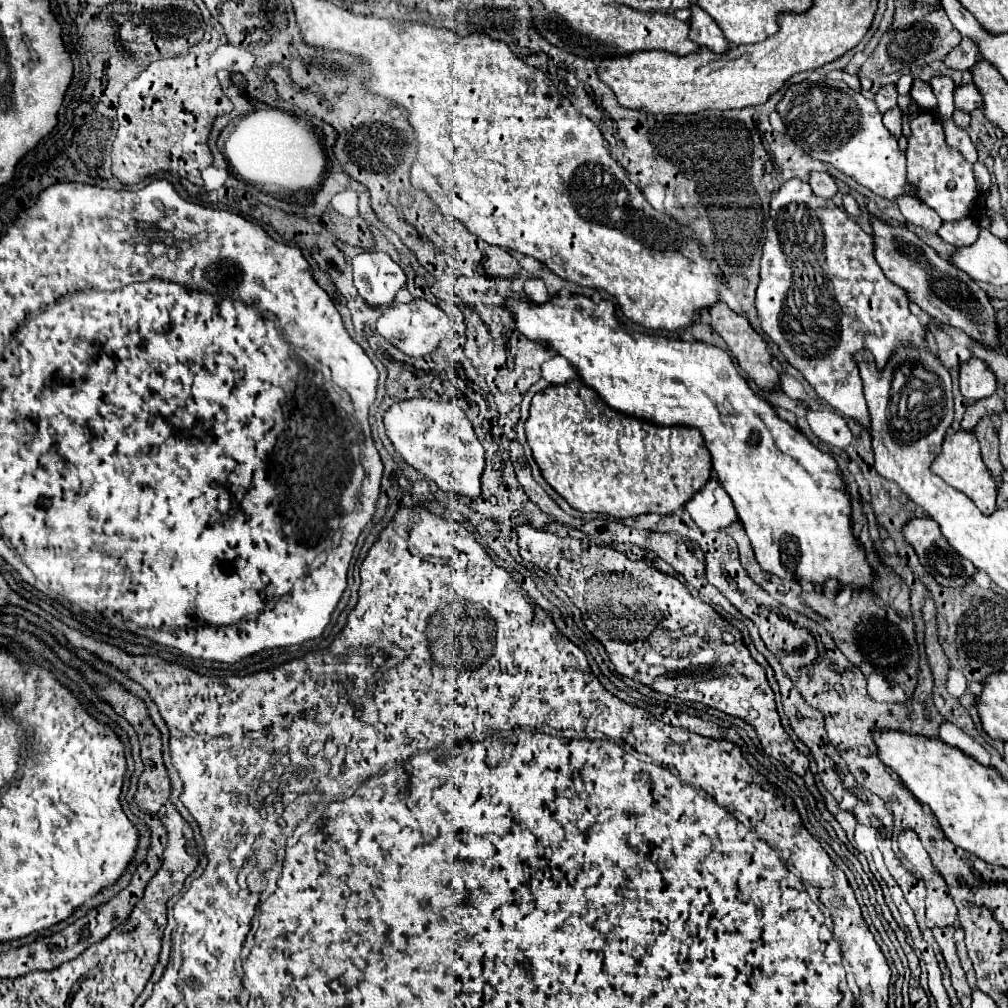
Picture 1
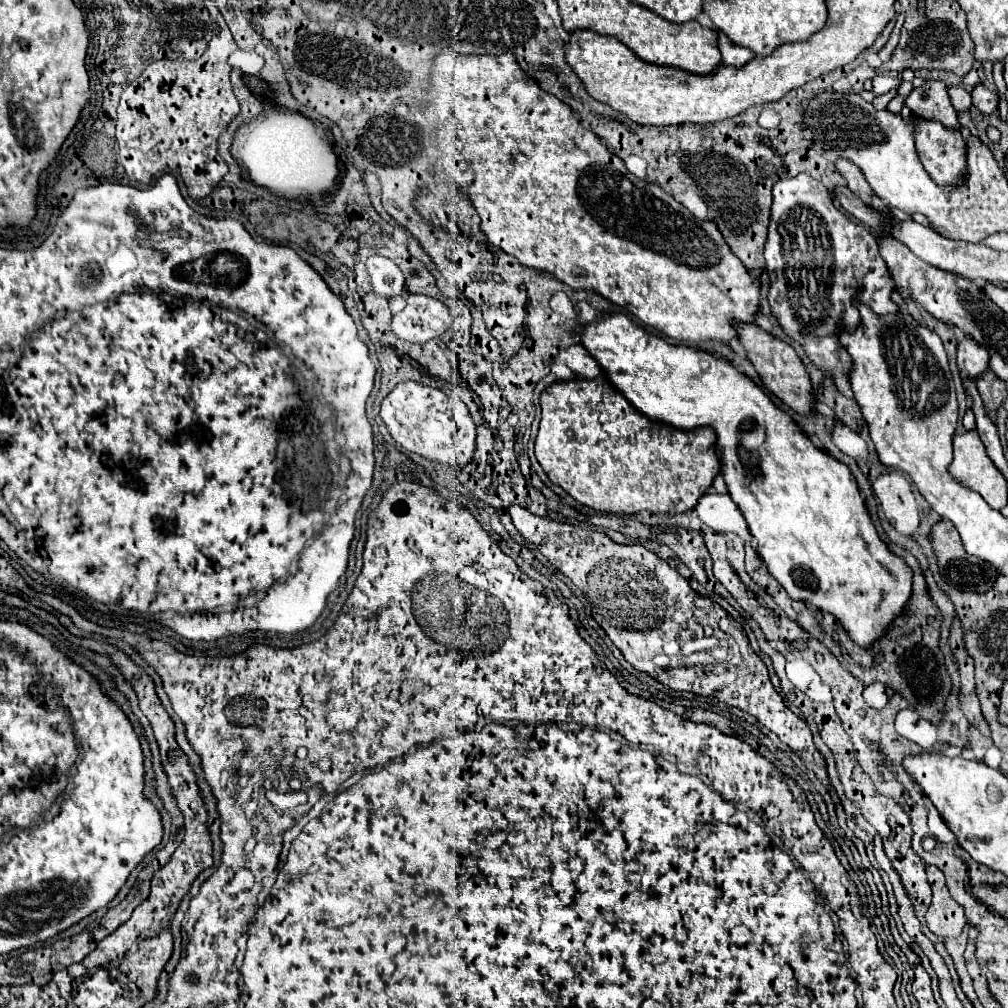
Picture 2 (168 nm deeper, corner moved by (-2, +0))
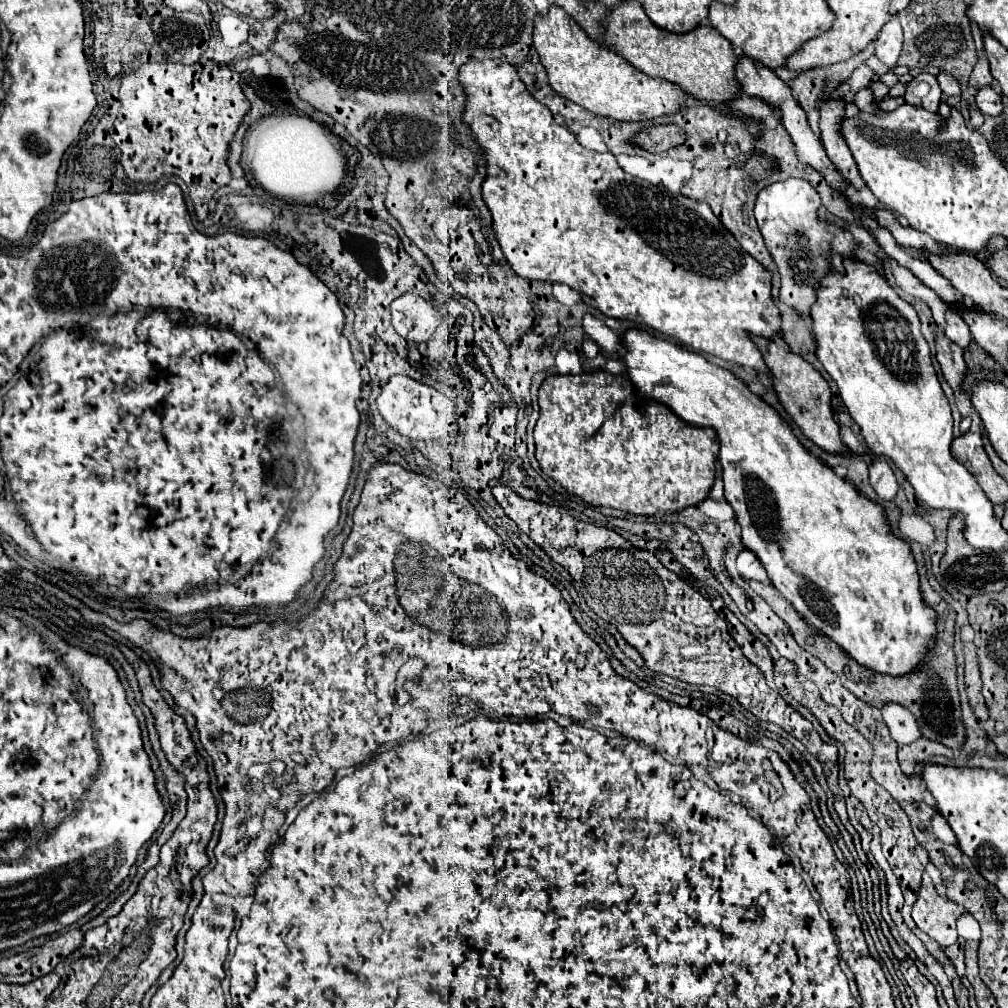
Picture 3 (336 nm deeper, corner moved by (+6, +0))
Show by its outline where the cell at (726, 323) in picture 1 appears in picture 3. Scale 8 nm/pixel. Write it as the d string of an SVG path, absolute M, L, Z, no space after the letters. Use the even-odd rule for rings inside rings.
M758 336L758 338L754 338L754 342L760 348L766 366L772 370L772 376L774 376L772 382L774 382L774 390L778 394L780 404L794 418L794 422L800 426L802 434L828 454L850 456L850 450L846 448L846 444L840 436L840 426L838 426L838 422L834 420L834 414L832 414L832 406L830 406L832 392L830 392L828 382L806 360L802 360L794 352L784 350L774 340Z

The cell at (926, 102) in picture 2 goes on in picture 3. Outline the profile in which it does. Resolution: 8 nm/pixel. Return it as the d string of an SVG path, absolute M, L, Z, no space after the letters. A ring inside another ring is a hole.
M928 72L918 74L910 84L906 84L906 102L912 106L922 106L930 112L938 112L938 104L940 104L940 86L936 82L936 78Z

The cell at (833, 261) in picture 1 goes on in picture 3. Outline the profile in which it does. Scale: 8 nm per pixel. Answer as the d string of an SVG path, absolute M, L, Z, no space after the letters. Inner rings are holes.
M788 178L784 182L766 186L760 190L754 206L754 218L764 236L766 248L770 250L782 276L780 300L806 314L816 300L816 280L828 272L828 264L836 264L842 260L842 256L852 254L856 248L856 240L850 230L818 220L818 208L818 192L800 178Z

